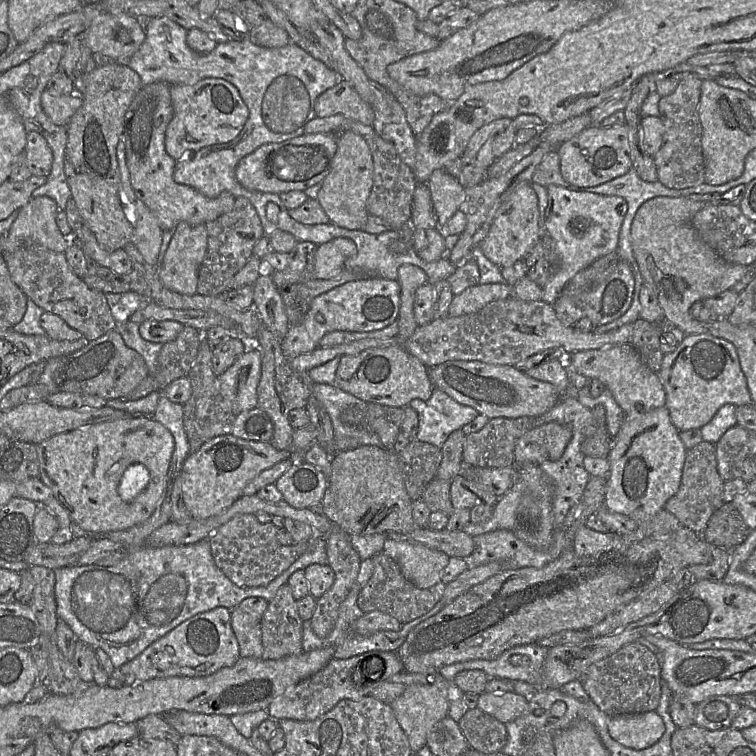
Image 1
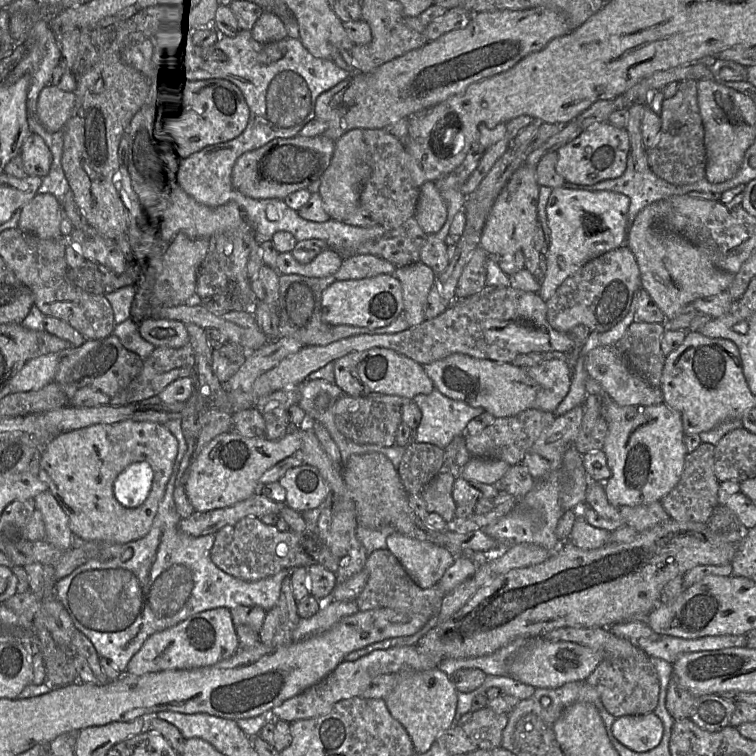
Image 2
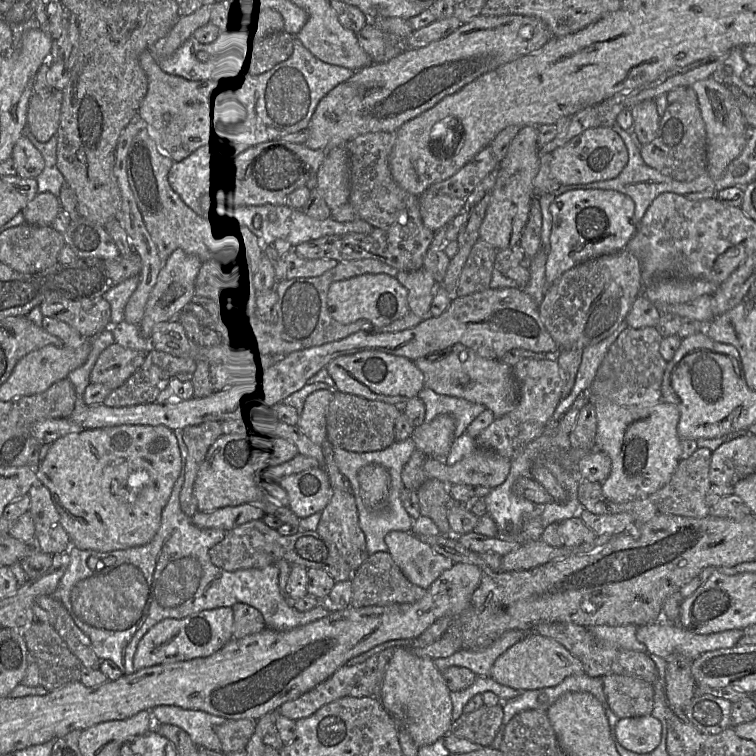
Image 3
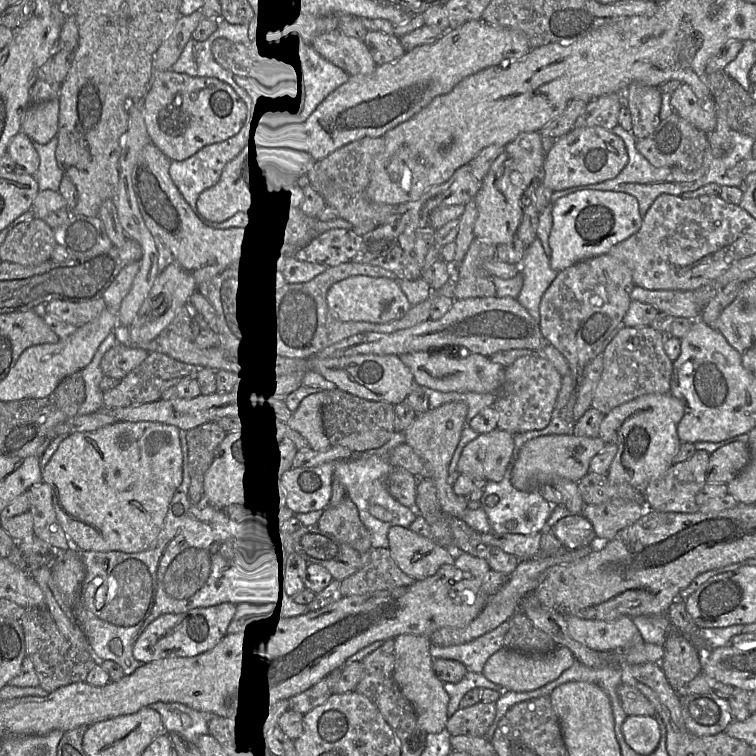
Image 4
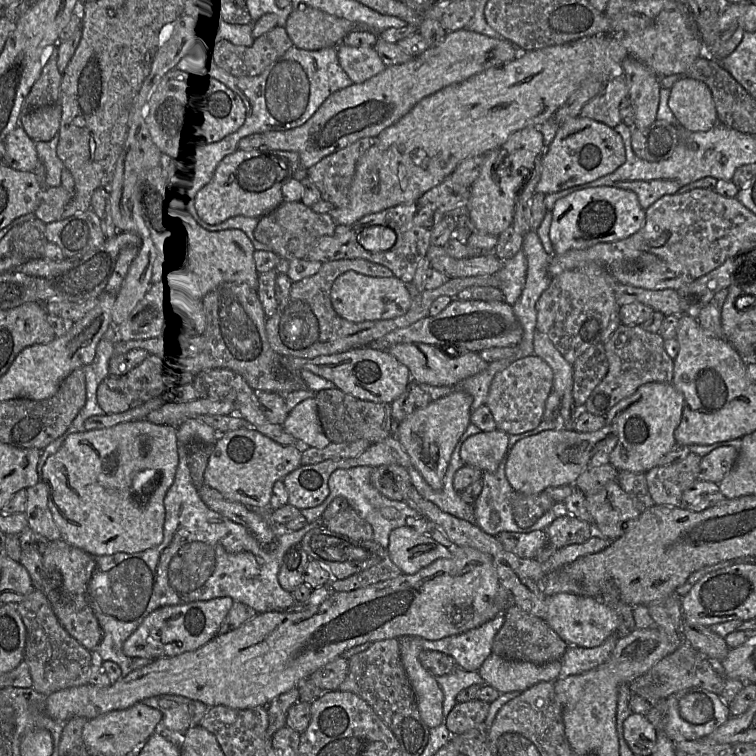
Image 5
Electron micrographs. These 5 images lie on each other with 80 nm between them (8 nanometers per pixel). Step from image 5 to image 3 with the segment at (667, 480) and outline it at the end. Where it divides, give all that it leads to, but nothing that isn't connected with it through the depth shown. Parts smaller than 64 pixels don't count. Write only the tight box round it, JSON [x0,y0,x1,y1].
[649,447,712,518]

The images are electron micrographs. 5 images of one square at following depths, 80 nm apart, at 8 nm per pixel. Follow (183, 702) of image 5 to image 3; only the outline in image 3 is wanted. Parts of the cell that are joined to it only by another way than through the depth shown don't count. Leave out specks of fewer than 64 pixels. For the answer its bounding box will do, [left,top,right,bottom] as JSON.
[151,705,225,753]

